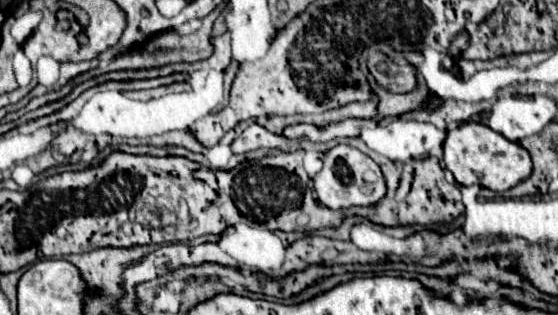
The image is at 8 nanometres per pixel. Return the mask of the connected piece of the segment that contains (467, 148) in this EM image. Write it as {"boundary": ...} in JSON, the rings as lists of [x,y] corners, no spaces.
{"boundary":[[[466,121],[456,129],[448,131],[442,161],[460,185],[478,183],[492,191],[506,191],[532,173],[530,153],[524,147],[514,141],[508,141],[506,137],[500,137],[500,133],[474,121]]]}

